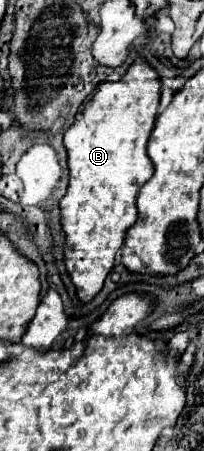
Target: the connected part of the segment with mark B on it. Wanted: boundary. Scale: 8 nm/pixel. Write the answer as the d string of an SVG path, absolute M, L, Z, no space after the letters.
M137 58L119 82L101 82L87 98L87 106L77 112L73 126L65 132L65 148L69 154L69 188L61 200L61 224L67 236L65 266L77 286L81 302L89 302L103 286L113 268L115 254L123 246L125 232L137 220L135 200L139 188L153 176L153 164L147 156L147 138L153 130L161 96L161 78L157 70L143 58Z

